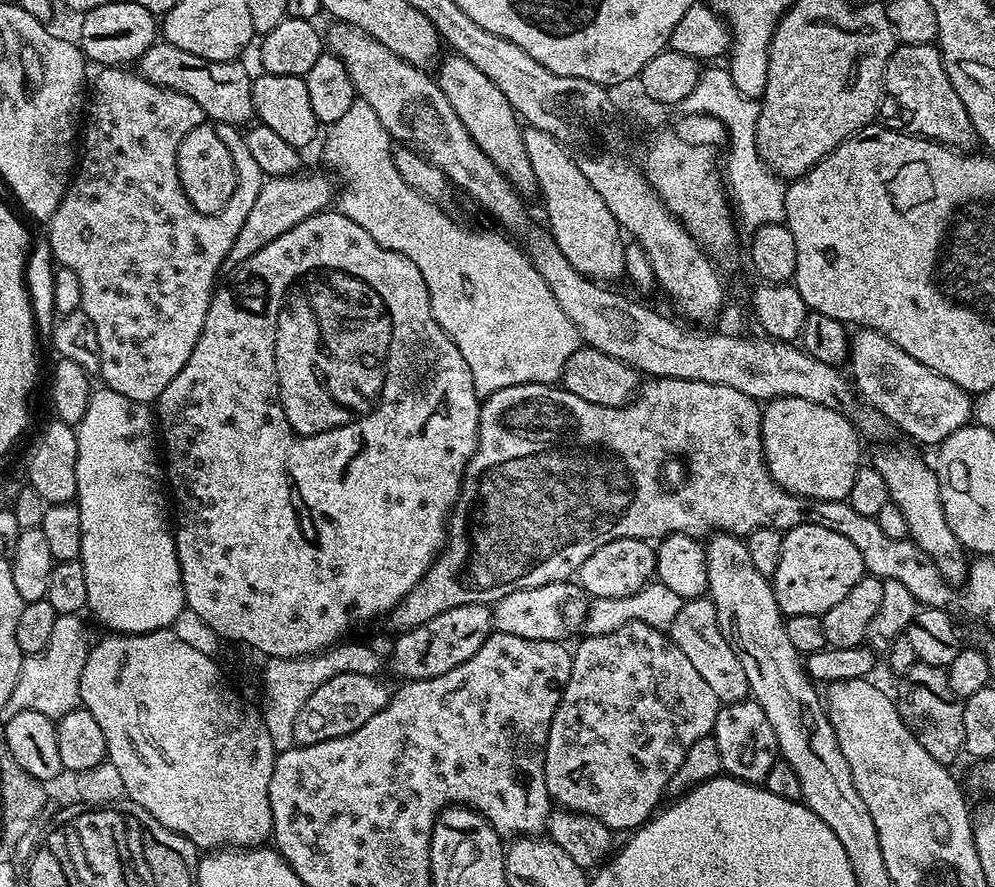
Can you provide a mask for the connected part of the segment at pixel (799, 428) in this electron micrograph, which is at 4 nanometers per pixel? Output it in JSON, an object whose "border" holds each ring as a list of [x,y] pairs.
{"border":[[[780,396],[763,405],[760,421],[764,455],[772,477],[787,490],[808,500],[847,500],[854,474],[862,466],[857,425],[843,412],[835,412],[806,398]]]}

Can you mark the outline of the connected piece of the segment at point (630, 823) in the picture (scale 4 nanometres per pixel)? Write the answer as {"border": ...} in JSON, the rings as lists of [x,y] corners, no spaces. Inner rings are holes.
{"border":[[[620,624],[608,631],[612,632],[604,632],[601,636],[586,637],[572,652],[570,682],[566,682],[564,693],[558,702],[554,718],[550,722],[550,738],[546,742],[544,751],[546,790],[561,809],[569,812],[582,812],[586,816],[598,818],[605,826],[613,830],[619,830],[619,828],[635,830],[651,820],[657,809],[661,807],[660,799],[666,796],[668,784],[674,778],[674,774],[678,774],[678,766],[682,766],[690,746],[694,746],[698,738],[712,735],[712,727],[716,725],[722,705],[710,688],[710,682],[706,682],[705,678],[694,670],[694,665],[686,654],[661,629],[651,628],[645,624]]]}

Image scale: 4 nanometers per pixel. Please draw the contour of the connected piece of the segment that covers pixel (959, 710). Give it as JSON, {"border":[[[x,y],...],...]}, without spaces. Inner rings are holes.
{"border":[[[917,662],[899,683],[900,689],[894,692],[894,699],[896,708],[900,711],[901,718],[904,719],[904,725],[911,730],[914,738],[918,738],[922,750],[926,750],[926,754],[930,754],[930,758],[949,766],[955,765],[955,760],[964,752],[964,730],[962,728],[964,700],[958,694],[954,694],[947,671]]]}

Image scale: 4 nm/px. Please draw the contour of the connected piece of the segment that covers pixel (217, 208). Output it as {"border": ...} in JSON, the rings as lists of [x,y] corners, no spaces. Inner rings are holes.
{"border":[[[205,119],[203,124],[196,124],[186,130],[182,142],[178,142],[176,151],[175,166],[178,170],[178,180],[182,186],[182,192],[186,198],[190,198],[190,206],[198,210],[198,214],[217,216],[222,214],[228,207],[228,202],[234,199],[234,192],[237,189],[238,168],[234,166],[233,155],[230,154],[227,131],[231,127],[217,120]]]}

